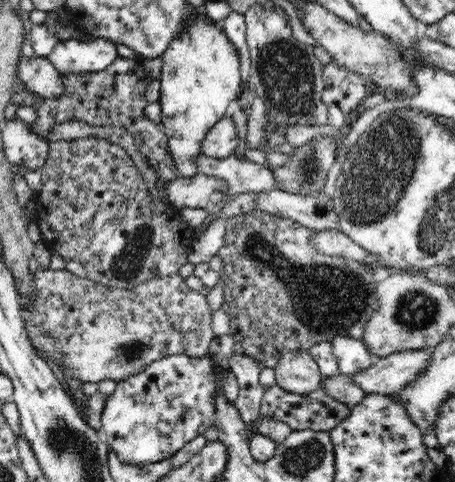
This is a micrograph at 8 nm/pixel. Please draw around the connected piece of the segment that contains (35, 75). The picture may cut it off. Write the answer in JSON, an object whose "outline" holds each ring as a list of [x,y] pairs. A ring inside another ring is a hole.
{"outline":[[[22,56],[20,62],[19,78],[27,91],[45,100],[64,98],[68,94],[65,81],[49,59],[38,57],[27,59]]]}

